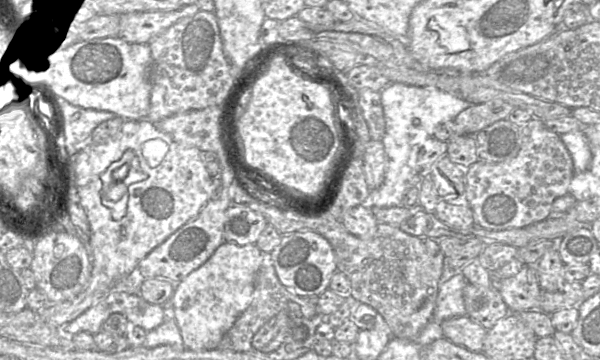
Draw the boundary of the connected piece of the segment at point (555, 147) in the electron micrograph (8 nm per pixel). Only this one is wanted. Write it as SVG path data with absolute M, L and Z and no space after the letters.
M531 119L527 124L522 126L522 146L515 158L501 163L488 163L483 161L478 161L470 166L466 171L466 186L463 202L466 203L473 212L475 225L494 231L509 230L515 228L524 228L532 224L541 222L547 219L552 212L552 206L555 200L567 195L569 193L569 185L574 176L574 165L569 151L561 140L559 134L549 131L544 125L542 120Z

